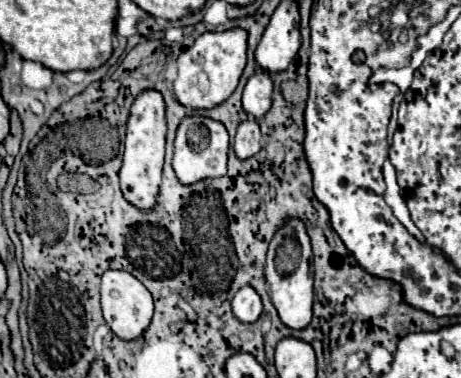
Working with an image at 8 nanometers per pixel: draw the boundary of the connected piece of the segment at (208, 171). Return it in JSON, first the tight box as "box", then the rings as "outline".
{"box":[173,115,229,185],"outline":[[[187,115],[177,127],[175,137],[175,155],[173,155],[173,169],[185,185],[201,181],[203,177],[223,177],[227,173],[227,149],[229,149],[229,135],[221,121],[201,117],[201,115]]]}

